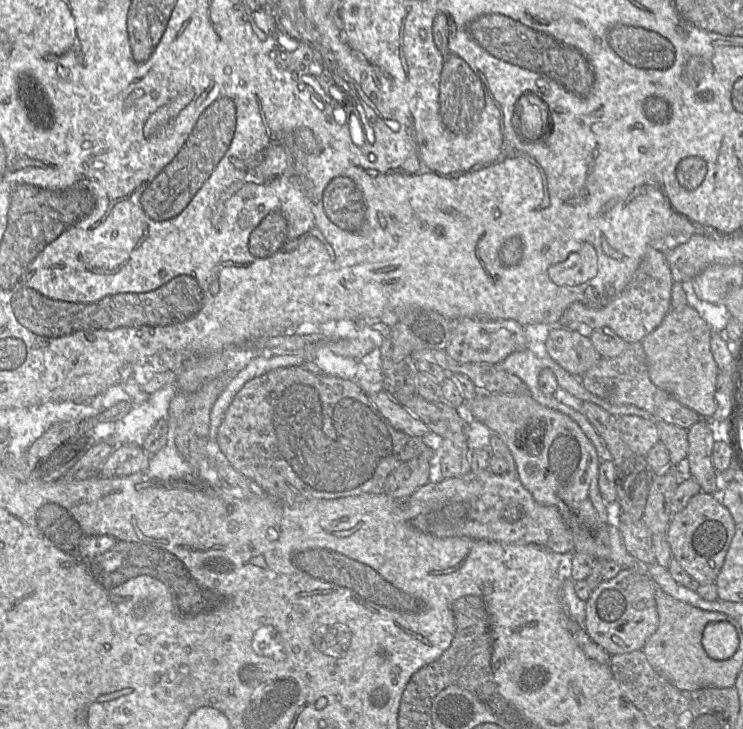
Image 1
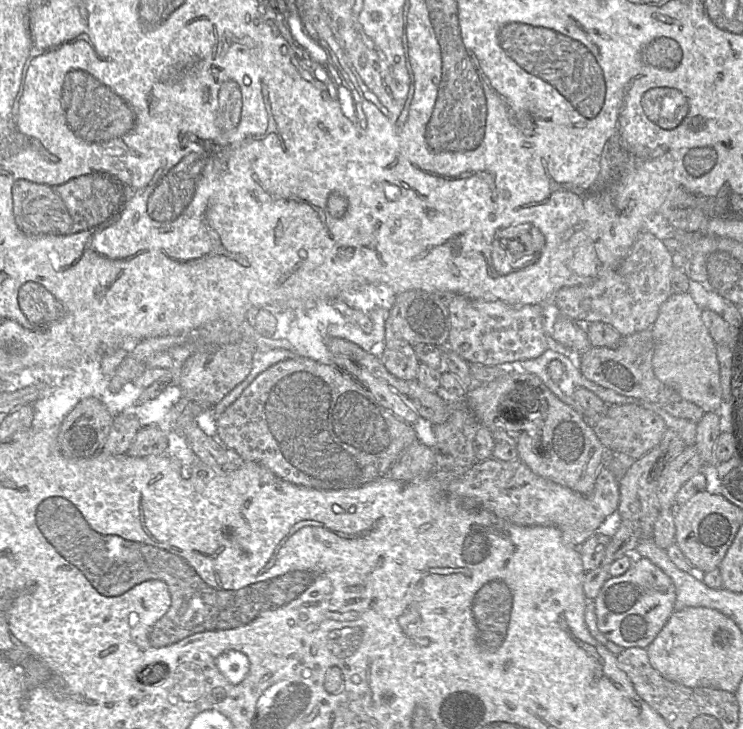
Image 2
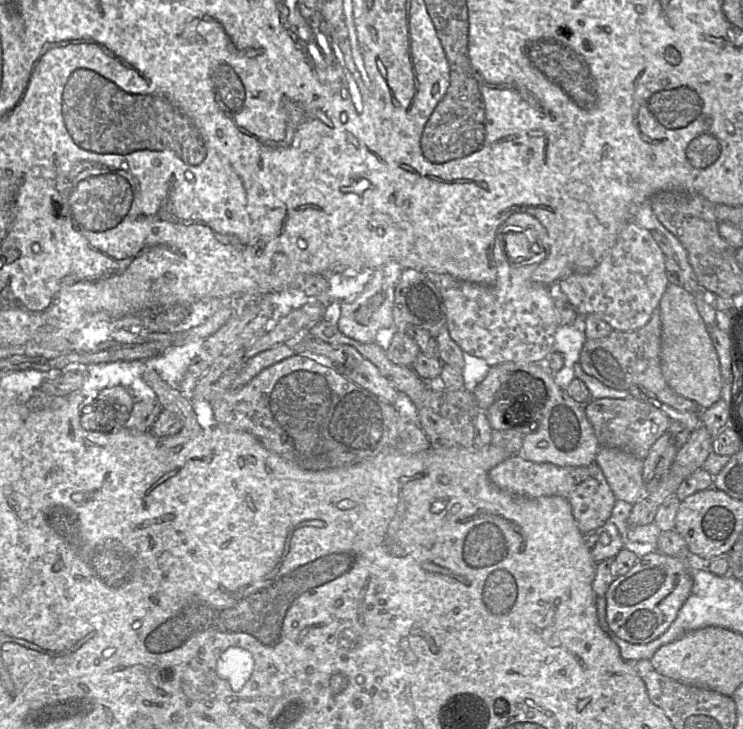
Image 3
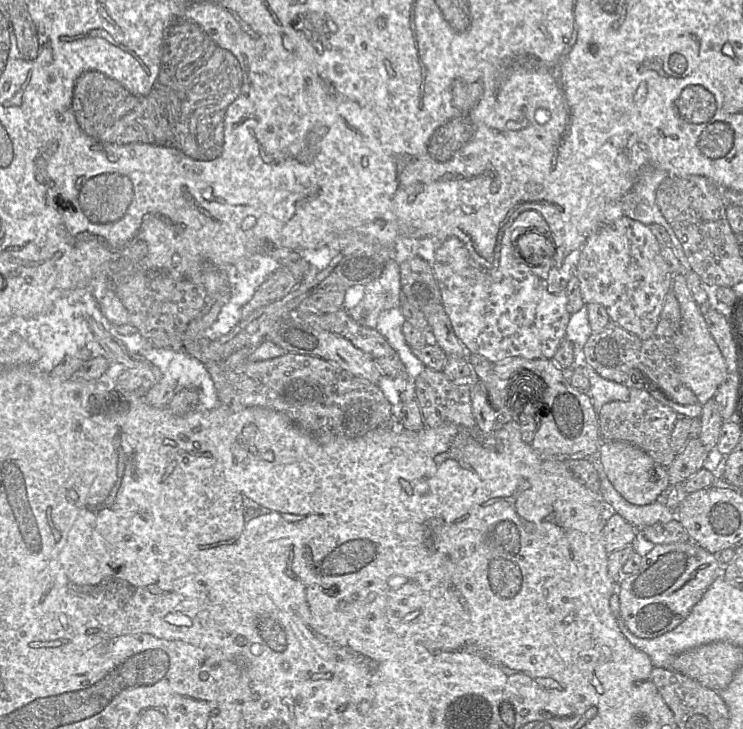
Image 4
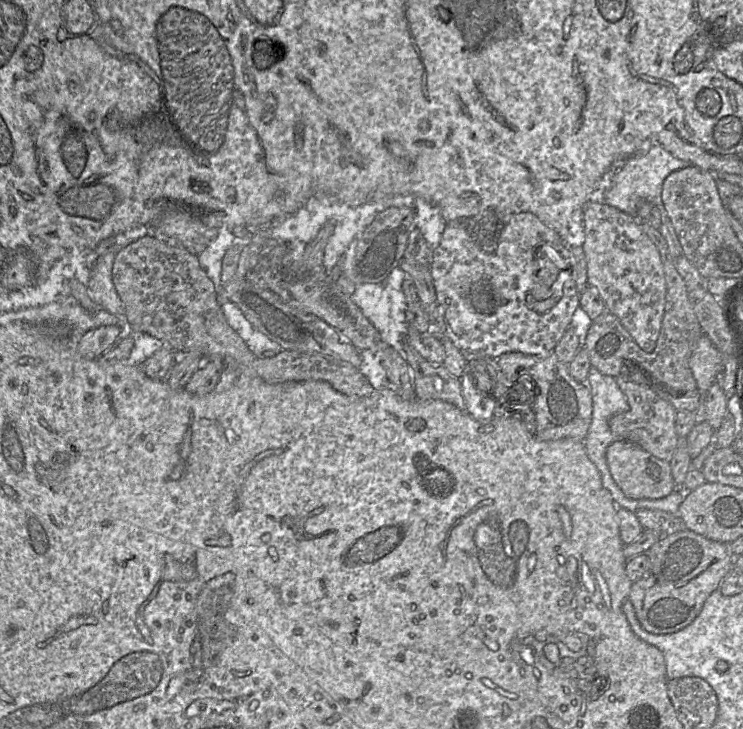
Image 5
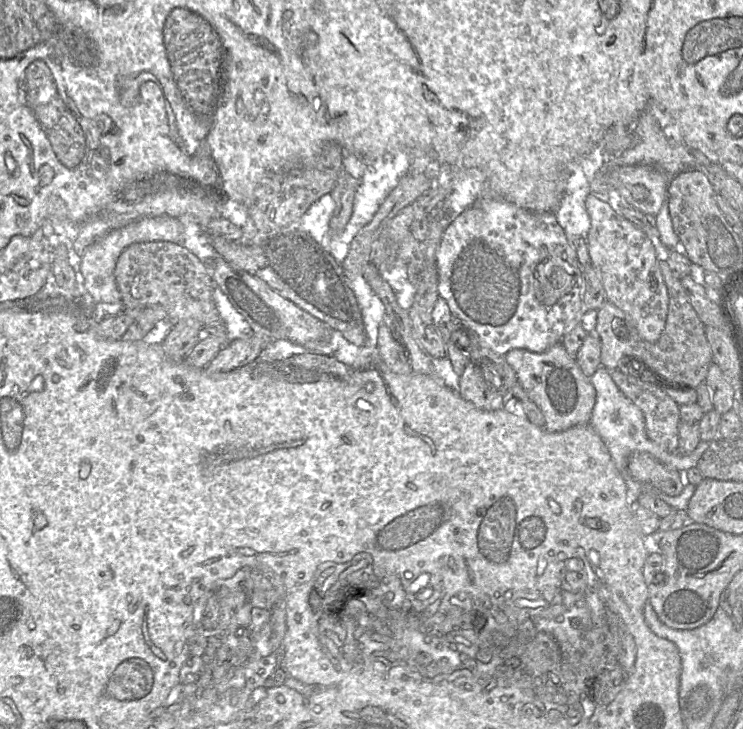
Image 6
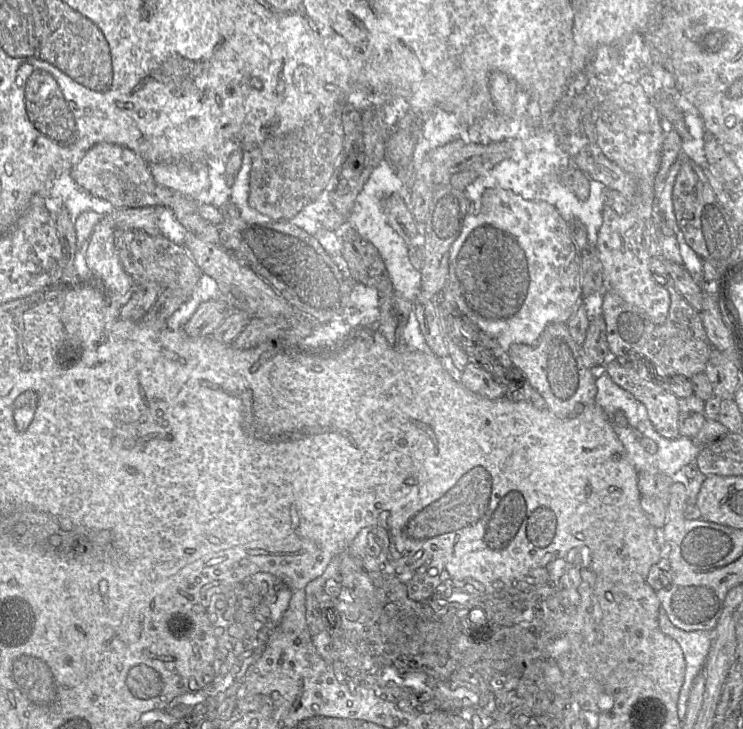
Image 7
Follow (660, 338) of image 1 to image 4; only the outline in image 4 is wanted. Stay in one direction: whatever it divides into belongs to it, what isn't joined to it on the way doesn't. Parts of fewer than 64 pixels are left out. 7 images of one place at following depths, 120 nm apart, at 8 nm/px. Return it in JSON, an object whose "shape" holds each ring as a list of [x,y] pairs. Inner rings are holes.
{"shape":[[[673,274],[671,291],[680,308],[680,327],[675,336],[675,369],[680,381],[690,389],[704,405],[713,398],[727,376],[727,367],[720,349],[708,331],[706,322],[695,302],[682,274]]]}

